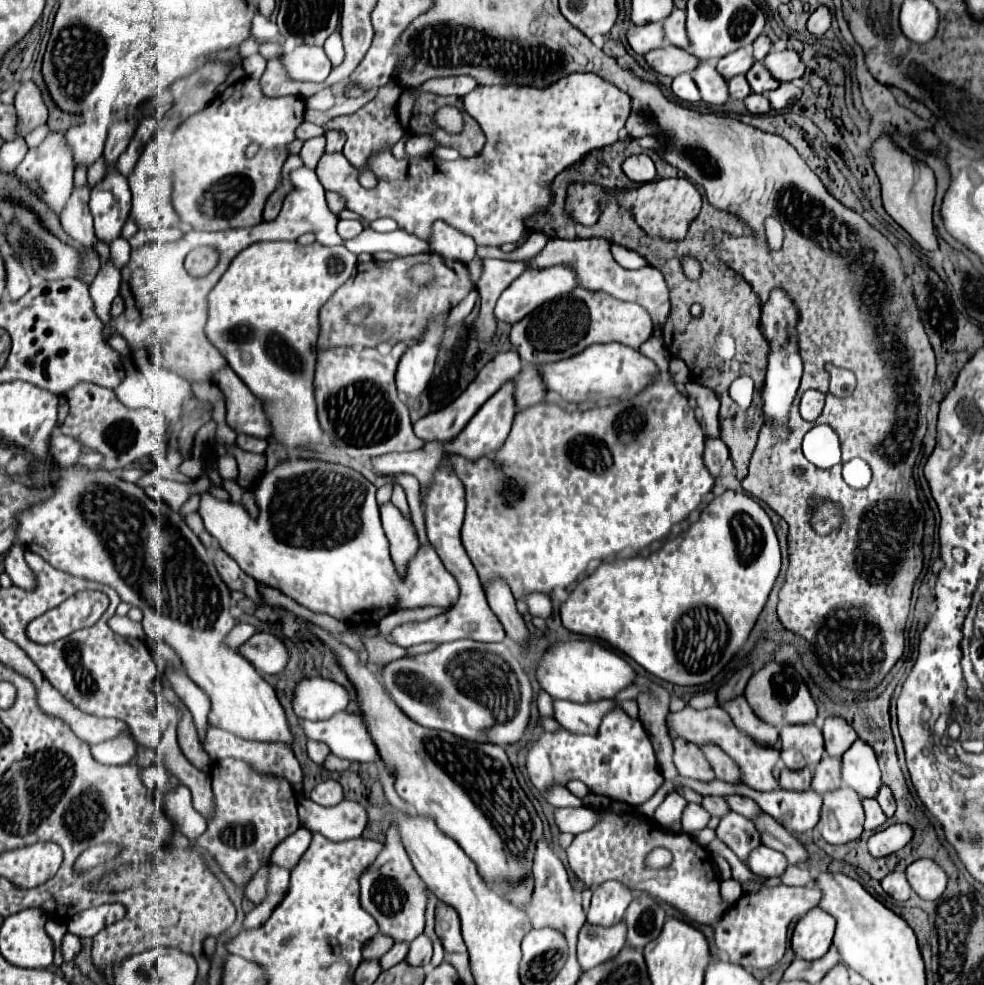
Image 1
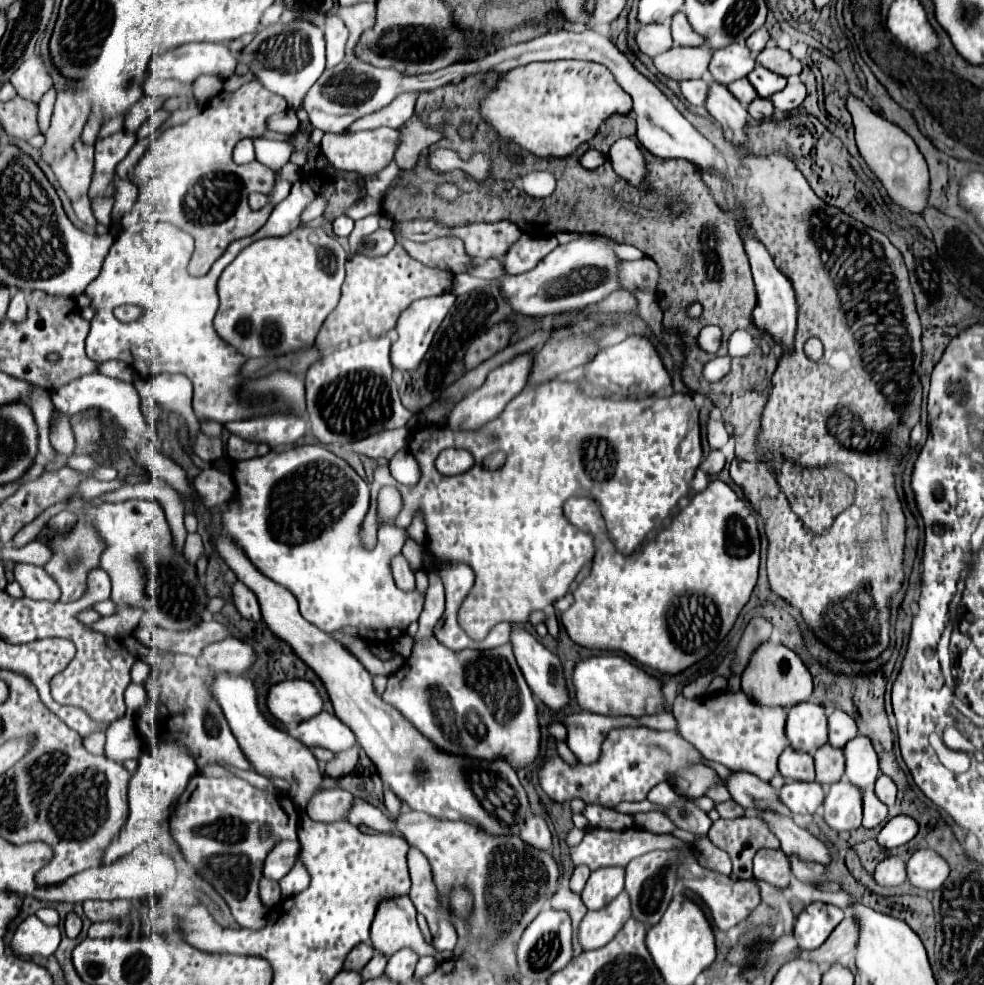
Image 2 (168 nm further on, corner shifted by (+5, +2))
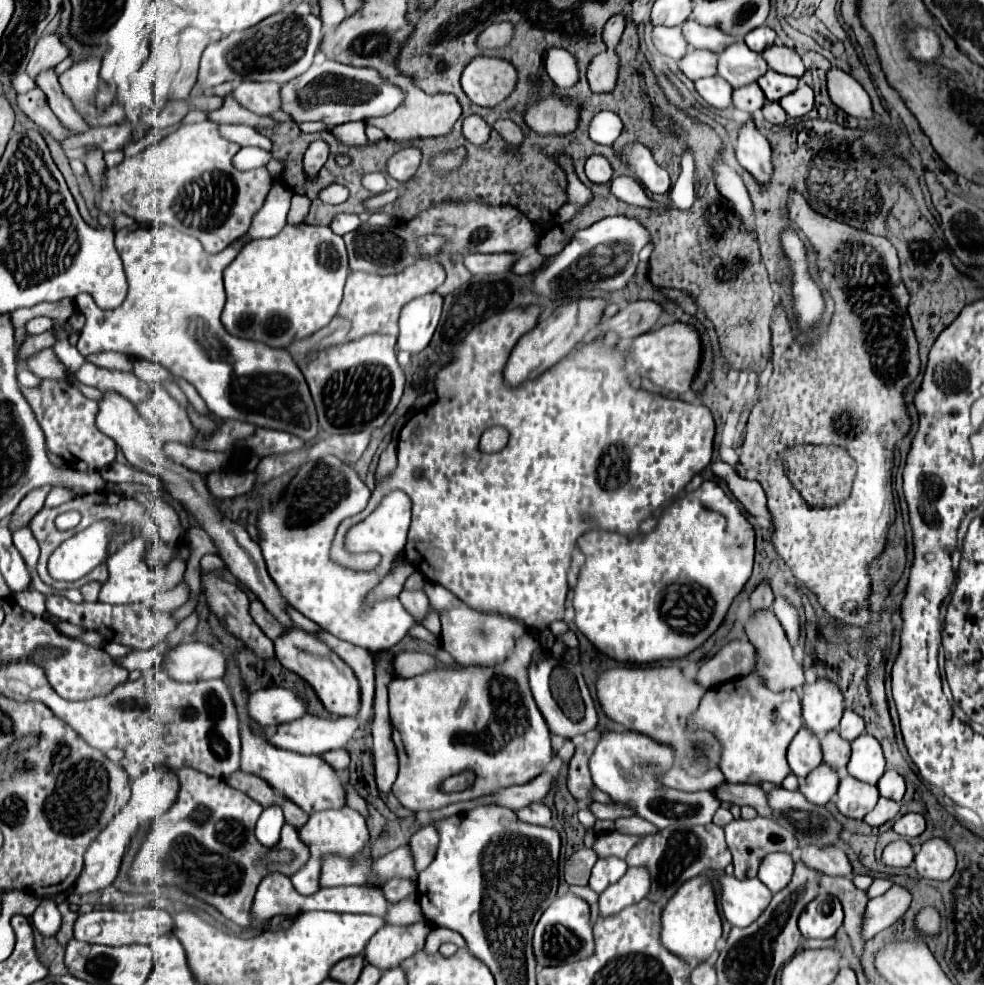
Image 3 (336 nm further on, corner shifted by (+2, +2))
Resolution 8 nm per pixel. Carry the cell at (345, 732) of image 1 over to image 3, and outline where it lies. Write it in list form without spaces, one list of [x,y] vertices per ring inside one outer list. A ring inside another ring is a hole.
[[[301,716],[293,722],[277,726],[275,734],[267,736],[275,748],[291,750],[297,754],[323,754],[333,748],[343,748],[357,732],[357,718],[345,716],[327,720],[319,716]]]

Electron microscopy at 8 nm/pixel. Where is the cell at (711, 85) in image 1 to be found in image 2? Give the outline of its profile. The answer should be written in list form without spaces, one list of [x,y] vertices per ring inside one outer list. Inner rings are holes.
[[[714,80],[708,82],[708,98],[704,106],[708,114],[722,124],[726,140],[744,142],[742,128],[746,124],[748,112],[740,106],[740,102],[730,94],[730,90],[724,84],[718,84]]]

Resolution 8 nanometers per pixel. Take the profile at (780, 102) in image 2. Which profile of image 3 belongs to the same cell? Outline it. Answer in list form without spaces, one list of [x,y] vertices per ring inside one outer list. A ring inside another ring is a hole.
[[[801,80],[799,82],[799,88],[795,92],[791,92],[789,96],[785,96],[781,102],[783,110],[791,116],[791,118],[801,118],[805,114],[811,112],[813,104],[815,104],[815,98],[813,98],[813,90]]]

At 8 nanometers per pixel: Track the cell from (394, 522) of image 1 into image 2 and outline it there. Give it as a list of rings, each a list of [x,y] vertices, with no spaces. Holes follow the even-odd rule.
[[[404,554],[394,556],[392,562],[390,562],[390,568],[392,568],[392,576],[394,576],[398,588],[402,588],[402,590],[414,588],[414,570],[410,568]]]

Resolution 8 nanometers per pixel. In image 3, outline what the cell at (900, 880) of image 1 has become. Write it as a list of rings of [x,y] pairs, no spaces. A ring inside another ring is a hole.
[[[895,840],[891,844],[885,846],[883,850],[883,862],[889,864],[889,866],[909,866],[913,862],[913,848],[907,840]]]

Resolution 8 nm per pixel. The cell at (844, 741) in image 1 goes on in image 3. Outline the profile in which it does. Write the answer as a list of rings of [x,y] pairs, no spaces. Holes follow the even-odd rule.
[[[845,710],[843,718],[841,718],[841,724],[839,724],[839,734],[845,738],[845,740],[855,740],[857,736],[861,736],[865,730],[865,724],[863,724],[863,718],[851,710]]]

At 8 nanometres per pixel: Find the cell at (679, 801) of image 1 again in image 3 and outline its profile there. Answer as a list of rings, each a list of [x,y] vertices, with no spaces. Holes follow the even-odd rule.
[[[607,732],[601,736],[589,766],[593,782],[599,790],[607,792],[617,804],[631,810],[635,816],[651,822],[657,828],[667,828],[669,824],[709,824],[721,800],[713,792],[681,792],[671,790],[661,784],[659,776],[673,764],[671,748],[655,742],[653,738],[639,732]]]

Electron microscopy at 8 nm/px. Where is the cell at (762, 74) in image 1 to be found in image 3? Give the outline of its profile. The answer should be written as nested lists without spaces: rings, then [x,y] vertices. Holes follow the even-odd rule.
[[[769,70],[765,76],[761,76],[759,86],[765,92],[767,100],[779,102],[783,96],[787,96],[787,94],[791,94],[791,92],[797,90],[797,78],[783,76],[783,74],[777,74],[777,72]]]

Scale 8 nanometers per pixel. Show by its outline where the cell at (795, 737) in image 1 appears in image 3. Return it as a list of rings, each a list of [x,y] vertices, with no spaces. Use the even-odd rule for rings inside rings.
[[[821,678],[815,684],[805,684],[801,688],[801,704],[805,726],[819,738],[839,726],[845,710],[843,694],[829,678]]]

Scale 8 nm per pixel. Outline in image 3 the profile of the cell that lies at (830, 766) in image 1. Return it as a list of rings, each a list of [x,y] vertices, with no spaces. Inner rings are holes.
[[[837,730],[827,732],[821,738],[821,748],[823,748],[823,760],[833,766],[835,770],[843,770],[849,762],[851,756],[851,744],[839,736]]]

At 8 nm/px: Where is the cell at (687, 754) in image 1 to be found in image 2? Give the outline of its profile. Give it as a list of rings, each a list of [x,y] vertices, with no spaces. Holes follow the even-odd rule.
[[[718,780],[718,784],[714,784],[714,786],[710,786],[708,792],[706,792],[706,796],[712,798],[714,802],[722,802],[722,800],[728,800],[730,798],[730,794],[726,792],[726,786],[724,786],[722,780]]]

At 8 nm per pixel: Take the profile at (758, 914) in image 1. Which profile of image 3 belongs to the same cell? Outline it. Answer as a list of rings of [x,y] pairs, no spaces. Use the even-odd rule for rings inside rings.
[[[875,878],[875,880],[873,880],[873,884],[871,884],[871,888],[867,890],[867,892],[869,892],[869,898],[875,898],[875,896],[885,894],[891,886],[893,886],[893,882],[891,882],[891,880],[887,880],[887,878]]]

